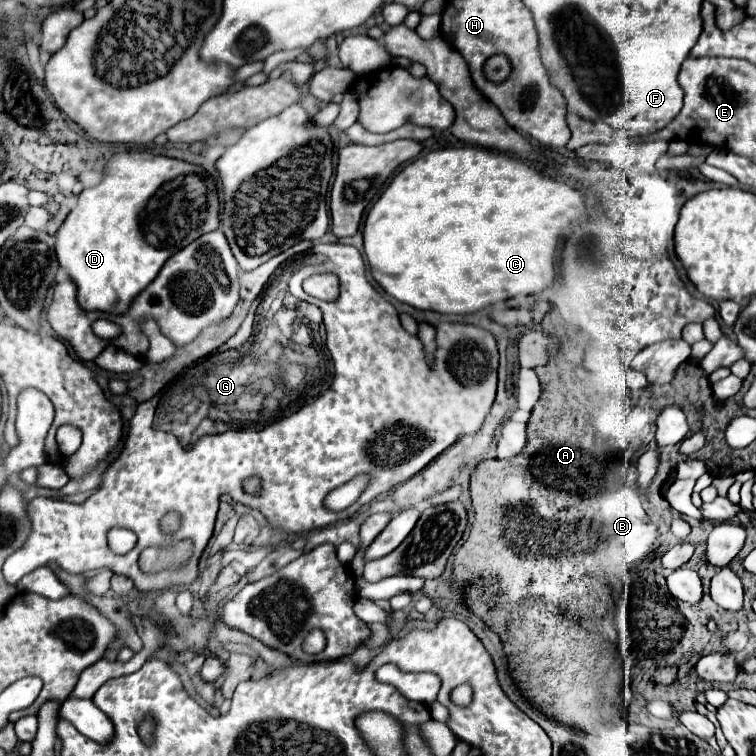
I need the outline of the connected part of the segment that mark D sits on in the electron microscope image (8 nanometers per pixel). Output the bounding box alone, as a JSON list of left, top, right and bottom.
[57,152,219,314]

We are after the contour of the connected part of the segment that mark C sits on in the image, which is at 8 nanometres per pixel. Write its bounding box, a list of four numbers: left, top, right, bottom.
[362,146,587,314]

